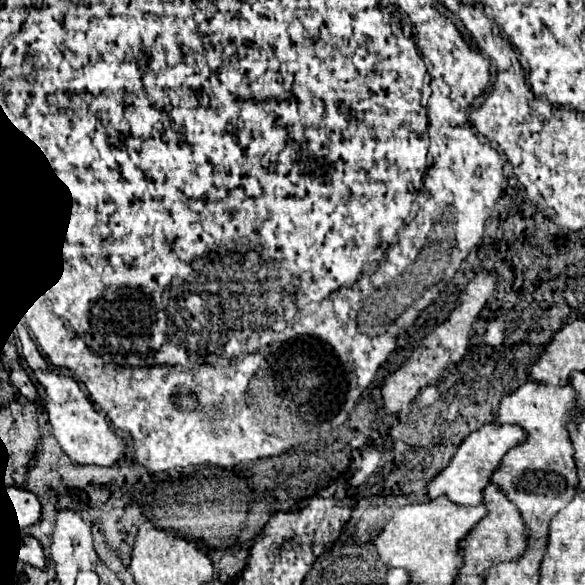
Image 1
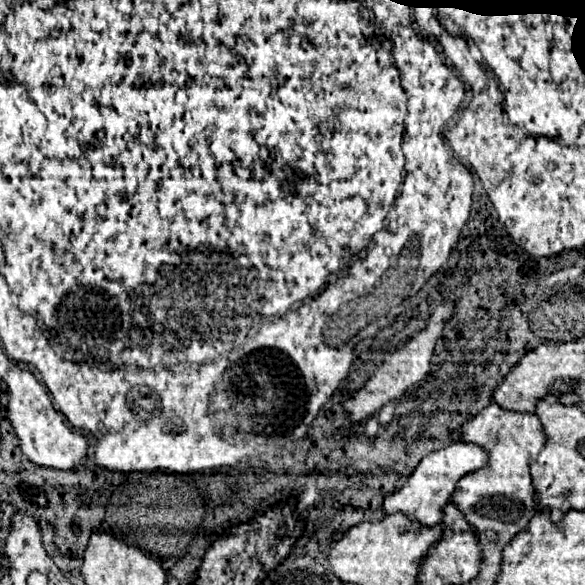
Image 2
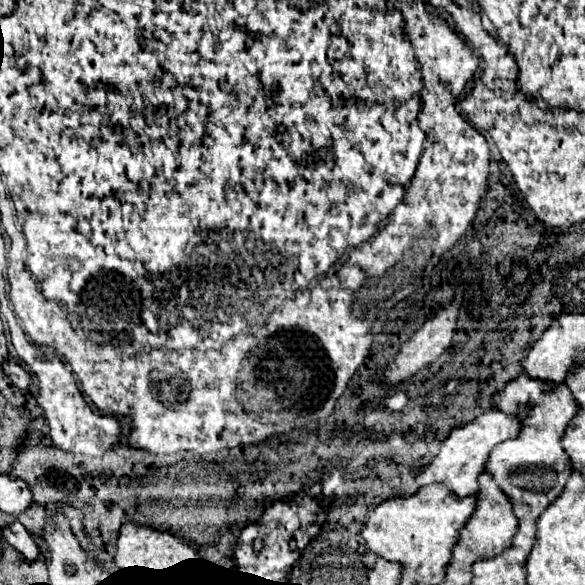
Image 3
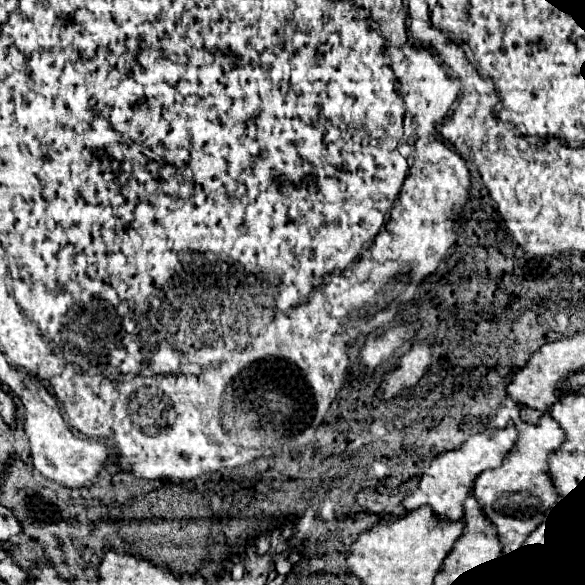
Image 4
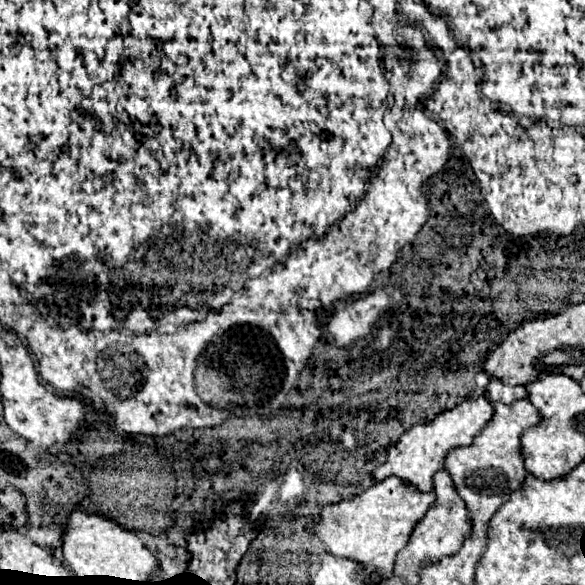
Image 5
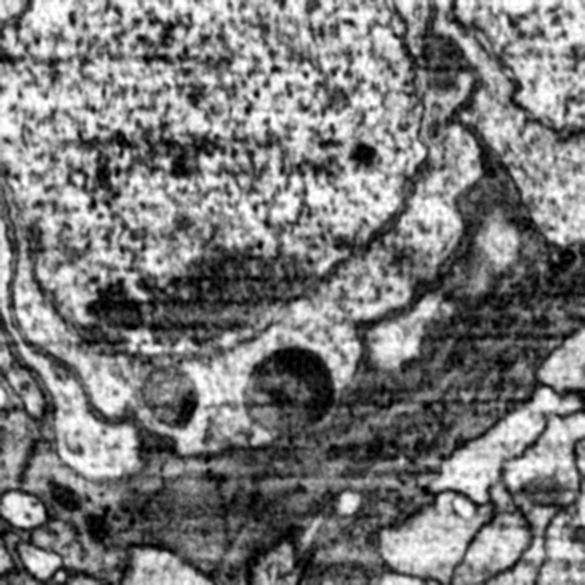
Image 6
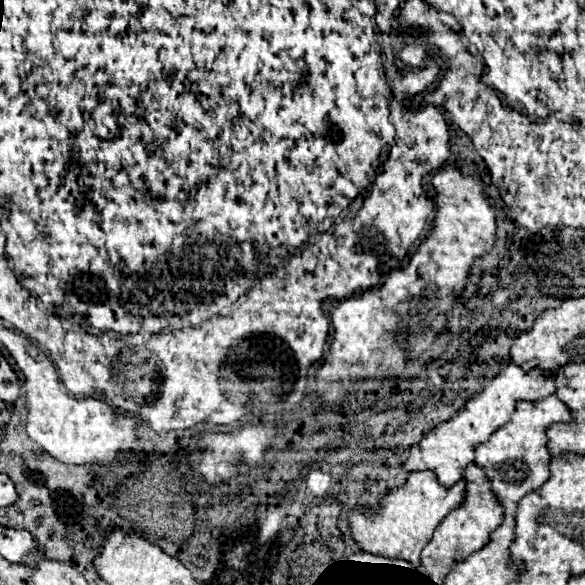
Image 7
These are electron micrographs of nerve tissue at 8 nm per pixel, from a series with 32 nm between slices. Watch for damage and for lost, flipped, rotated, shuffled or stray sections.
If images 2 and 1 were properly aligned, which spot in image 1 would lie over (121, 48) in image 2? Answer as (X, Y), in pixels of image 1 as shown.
(142, 46)

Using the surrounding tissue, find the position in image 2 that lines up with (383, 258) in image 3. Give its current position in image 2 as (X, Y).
(361, 283)

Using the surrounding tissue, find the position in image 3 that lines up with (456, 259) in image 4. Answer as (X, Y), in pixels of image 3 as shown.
(474, 231)

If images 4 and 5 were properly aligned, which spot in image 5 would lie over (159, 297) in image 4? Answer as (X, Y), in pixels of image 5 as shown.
(137, 257)

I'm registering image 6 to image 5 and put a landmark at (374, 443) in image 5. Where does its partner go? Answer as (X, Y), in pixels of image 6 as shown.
(425, 459)

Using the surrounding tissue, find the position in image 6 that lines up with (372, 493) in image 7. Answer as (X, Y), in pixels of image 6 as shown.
(405, 512)

